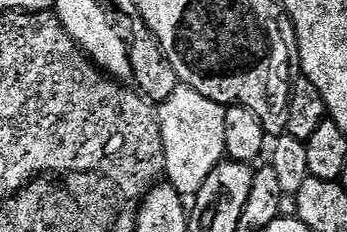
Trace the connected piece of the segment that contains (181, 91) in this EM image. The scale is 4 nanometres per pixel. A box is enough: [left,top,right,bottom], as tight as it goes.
[157,85,227,197]

